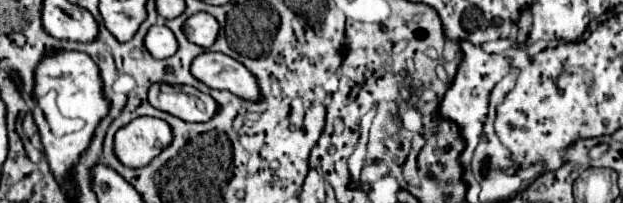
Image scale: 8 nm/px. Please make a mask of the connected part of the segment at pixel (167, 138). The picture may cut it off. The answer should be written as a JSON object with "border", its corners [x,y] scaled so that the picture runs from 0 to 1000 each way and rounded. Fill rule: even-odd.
{"border":[[[220,576],[185,665],[185,754],[191,793],[220,833],[239,813],[268,714],[274,714],[274,626],[262,586]]]}

